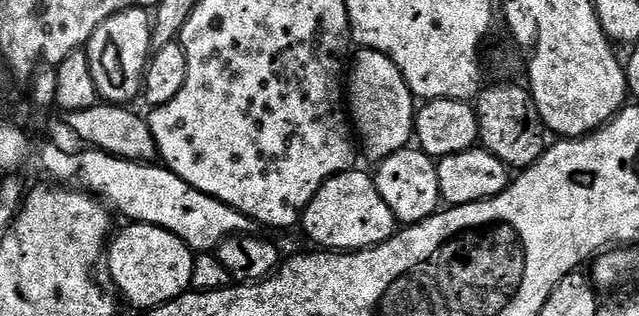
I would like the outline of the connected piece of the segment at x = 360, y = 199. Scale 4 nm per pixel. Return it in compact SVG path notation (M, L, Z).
M359 168L344 170L328 178L304 210L302 227L313 247L324 252L355 252L369 250L391 238L398 229L394 212L382 200L373 175L363 174Z

